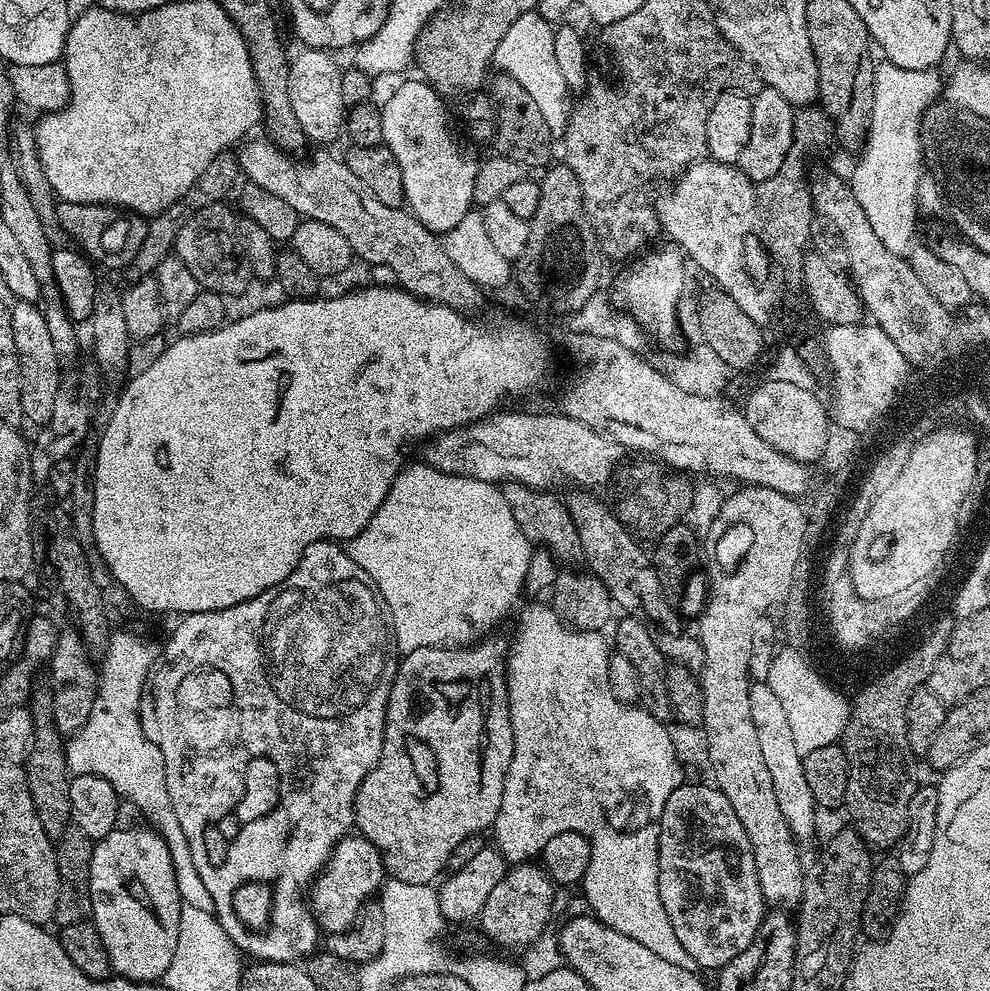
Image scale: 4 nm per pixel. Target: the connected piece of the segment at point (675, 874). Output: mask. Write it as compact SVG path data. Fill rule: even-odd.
M685 782L666 798L666 806L662 806L658 834L658 894L662 894L666 918L670 918L670 926L674 926L678 942L682 942L682 950L686 950L701 969L719 970L754 942L754 934L758 934L758 926L766 915L766 901L758 882L750 838L746 838L746 830L742 822L738 822L730 798L708 784Z

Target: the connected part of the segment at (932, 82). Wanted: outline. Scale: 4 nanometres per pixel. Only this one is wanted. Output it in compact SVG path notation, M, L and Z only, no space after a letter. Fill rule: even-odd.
M887 62L876 64L874 74L874 106L868 117L868 136L859 153L860 161L850 175L850 183L854 198L858 198L858 206L866 210L866 218L870 218L870 226L874 226L874 234L886 246L886 250L907 253L913 247L912 235L916 232L916 212L918 213L918 197L916 191L922 179L920 168L925 167L923 156L917 152L917 134L920 133L920 120L924 111L937 103L942 92L942 76L936 68L926 70L906 70L902 66L894 66Z

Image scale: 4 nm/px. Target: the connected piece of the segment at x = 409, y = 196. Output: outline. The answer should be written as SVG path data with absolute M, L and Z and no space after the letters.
M415 79L398 85L379 109L384 135L382 144L392 151L394 158L398 158L398 166L402 166L404 198L412 215L431 232L443 234L454 230L454 226L458 226L458 222L462 222L462 218L466 218L466 214L473 211L474 178L478 160L477 157L472 157L471 150L464 148L463 142L456 137L456 132L448 121L448 112L444 109L445 101L441 93L423 79Z

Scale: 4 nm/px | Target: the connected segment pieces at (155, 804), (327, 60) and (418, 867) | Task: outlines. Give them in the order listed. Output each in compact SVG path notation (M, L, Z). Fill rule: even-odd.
M117 634L112 639L112 652L108 652L106 657L106 670L100 675L94 706L82 730L78 730L76 735L67 741L64 757L72 776L94 774L98 778L106 778L106 782L114 786L120 797L127 803L129 800L148 819L145 821L156 829L170 850L181 901L190 906L198 906L198 910L211 912L213 907L210 890L206 890L206 885L194 866L190 842L186 842L186 834L182 834L178 814L174 814L174 806L166 790L159 747L145 736L140 736L142 730L139 729L139 724L136 724L136 696L140 696L140 680L144 680L148 664L152 664L158 653L151 639L148 641L133 638L130 638L129 634Z
M301 49L288 67L288 93L295 118L309 141L332 142L343 135L348 109L342 95L343 69L325 49Z
M488 640L483 642L472 642L467 646L449 646L446 648L419 648L399 661L398 671L388 699L388 709L386 710L386 722L384 723L384 745L382 754L377 764L366 774L362 786L358 786L356 795L356 822L355 827L359 835L366 837L380 851L384 857L385 869L395 879L402 882L418 882L419 884L432 884L435 876L440 871L448 868L450 854L466 838L483 833L491 829L495 822L495 816L502 806L502 794L506 786L508 777L508 767L512 761L512 743L514 734L512 733L512 723L510 722L510 710L508 709L508 682L506 679L506 644L500 640ZM489 716L492 721L488 724L488 736L484 736L484 719Z

